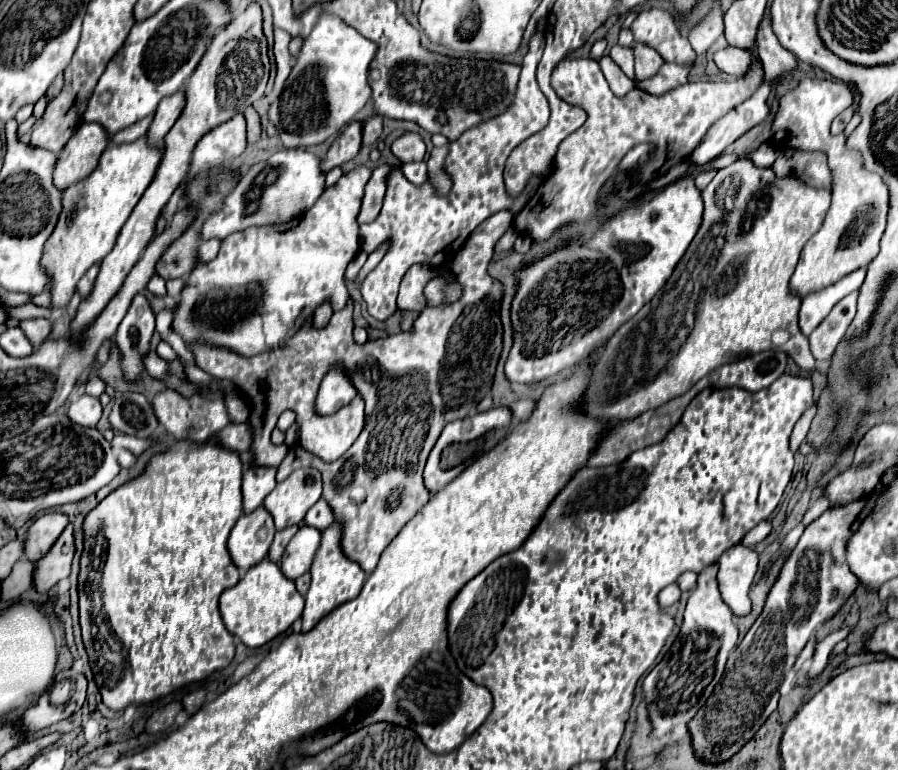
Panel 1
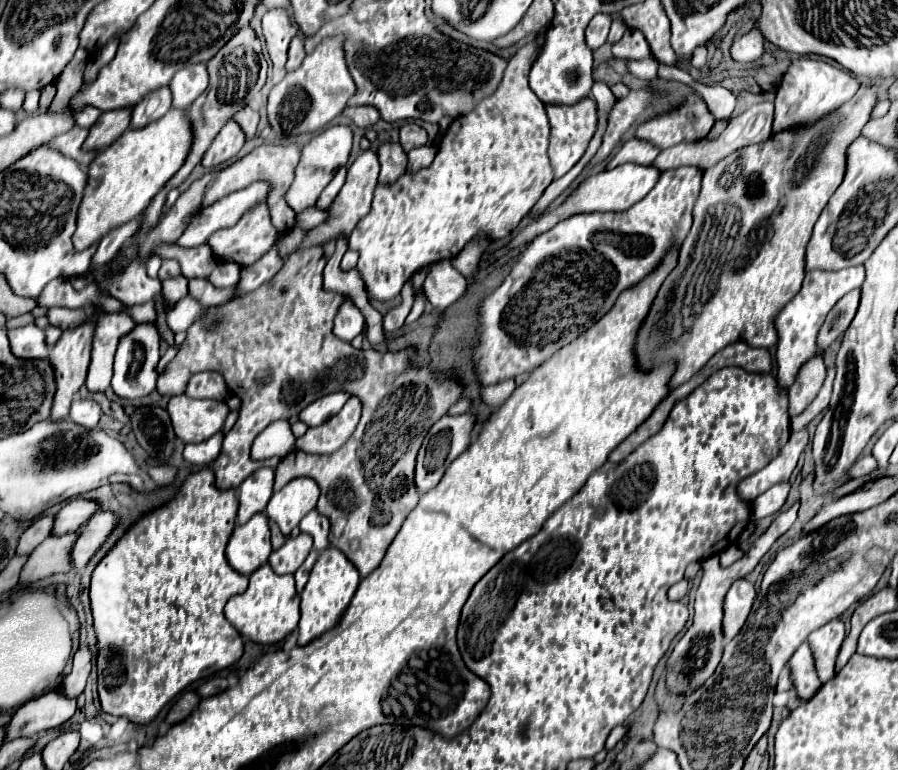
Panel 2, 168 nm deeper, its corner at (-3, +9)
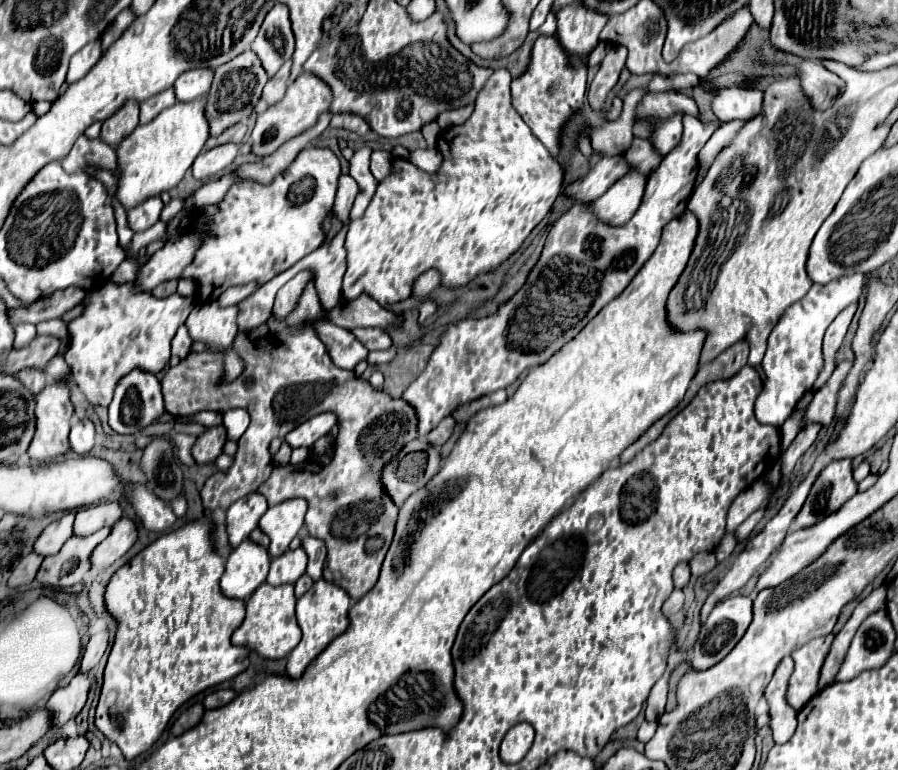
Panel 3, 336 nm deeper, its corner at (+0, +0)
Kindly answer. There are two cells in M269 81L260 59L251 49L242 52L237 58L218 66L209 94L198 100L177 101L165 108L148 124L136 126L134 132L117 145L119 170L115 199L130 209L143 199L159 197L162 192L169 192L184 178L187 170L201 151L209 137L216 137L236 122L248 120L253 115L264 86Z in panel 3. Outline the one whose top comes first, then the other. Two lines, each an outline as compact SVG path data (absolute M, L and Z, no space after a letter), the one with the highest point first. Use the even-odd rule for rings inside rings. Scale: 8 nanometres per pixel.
M251 49L242 52L230 62L218 66L218 69L215 69L209 94L207 94L205 107L205 116L209 124L209 137L219 136L232 124L248 120L254 114L252 110L261 98L264 86L268 81L269 74L266 73L260 59Z
M207 96L198 100L177 101L165 108L148 124L136 126L134 132L117 145L119 170L115 199L130 209L143 199L151 196L159 197L162 192L169 192L184 178L187 170L201 151L204 150L209 138L209 124L205 116Z

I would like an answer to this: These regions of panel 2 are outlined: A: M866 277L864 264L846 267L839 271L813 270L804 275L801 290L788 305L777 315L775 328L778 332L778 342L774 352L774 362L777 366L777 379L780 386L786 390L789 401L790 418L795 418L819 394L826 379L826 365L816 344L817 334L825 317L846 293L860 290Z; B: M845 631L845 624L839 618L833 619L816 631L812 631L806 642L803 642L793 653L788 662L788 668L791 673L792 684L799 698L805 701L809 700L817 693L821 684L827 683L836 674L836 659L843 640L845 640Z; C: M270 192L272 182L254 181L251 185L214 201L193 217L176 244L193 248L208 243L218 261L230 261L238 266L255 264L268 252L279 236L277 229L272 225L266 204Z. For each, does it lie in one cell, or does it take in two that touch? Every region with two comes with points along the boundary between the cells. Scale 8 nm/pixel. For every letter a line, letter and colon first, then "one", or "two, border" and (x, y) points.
A: two, border (820, 355), (818, 353), (811, 356), (798, 369), (795, 378), (786, 390)
B: two, border (806, 642), (815, 658), (815, 668), (821, 683)
C: two, border (265, 204), (257, 204), (230, 227), (216, 230), (206, 240), (207, 242)

